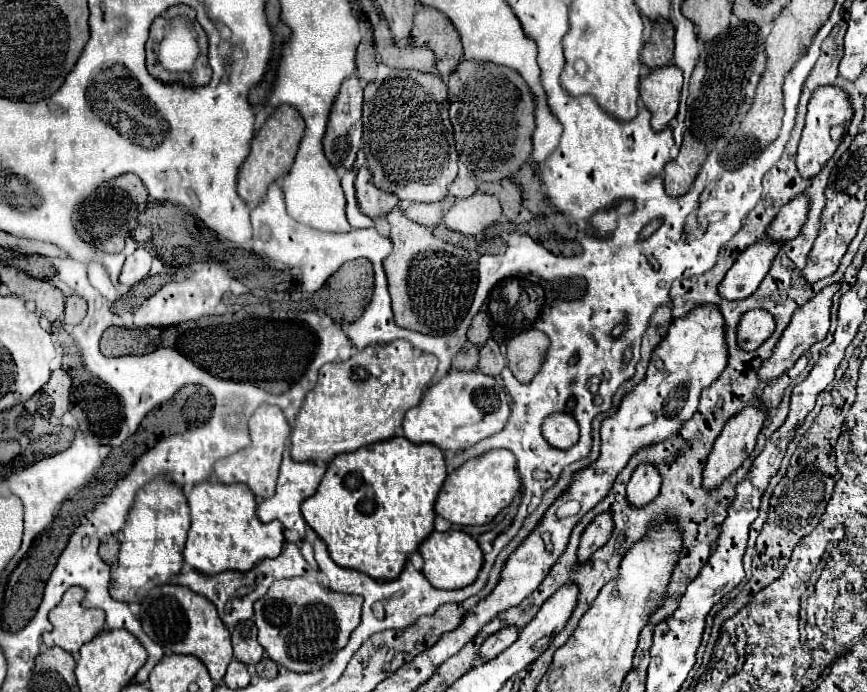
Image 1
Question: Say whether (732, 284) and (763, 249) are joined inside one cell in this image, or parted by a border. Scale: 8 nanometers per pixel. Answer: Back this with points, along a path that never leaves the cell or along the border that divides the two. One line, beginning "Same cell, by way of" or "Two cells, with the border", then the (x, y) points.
Same cell, by way of (753, 271)

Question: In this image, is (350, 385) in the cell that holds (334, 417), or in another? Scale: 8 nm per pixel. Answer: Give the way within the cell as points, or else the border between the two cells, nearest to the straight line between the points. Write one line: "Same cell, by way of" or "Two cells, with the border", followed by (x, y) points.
Same cell, by way of (341, 400)

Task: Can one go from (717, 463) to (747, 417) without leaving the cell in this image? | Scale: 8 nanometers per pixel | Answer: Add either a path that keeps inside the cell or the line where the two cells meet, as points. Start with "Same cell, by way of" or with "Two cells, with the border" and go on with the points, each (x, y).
Same cell, by way of (731, 450)

